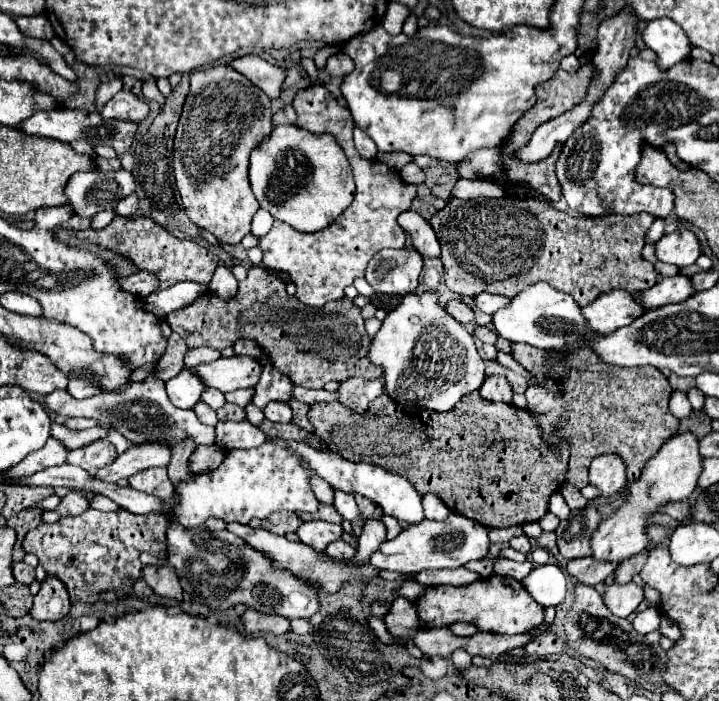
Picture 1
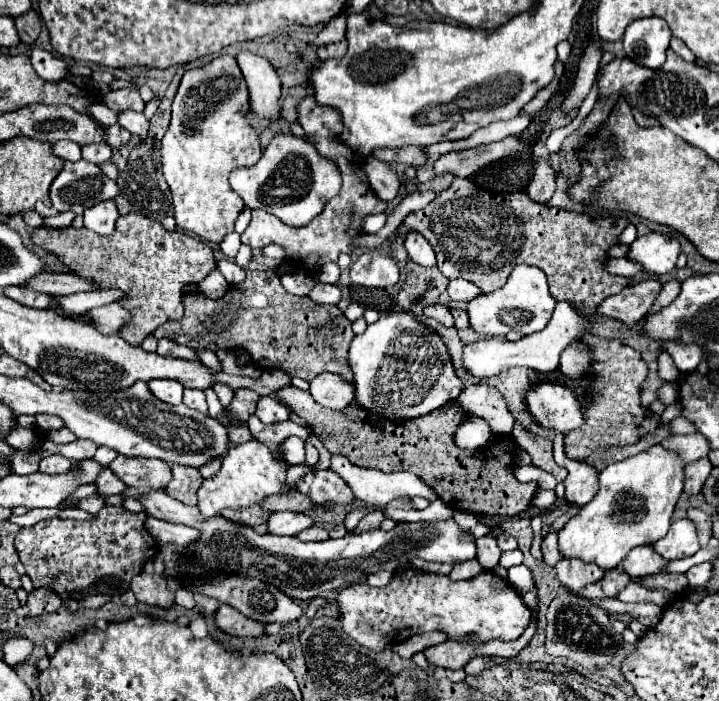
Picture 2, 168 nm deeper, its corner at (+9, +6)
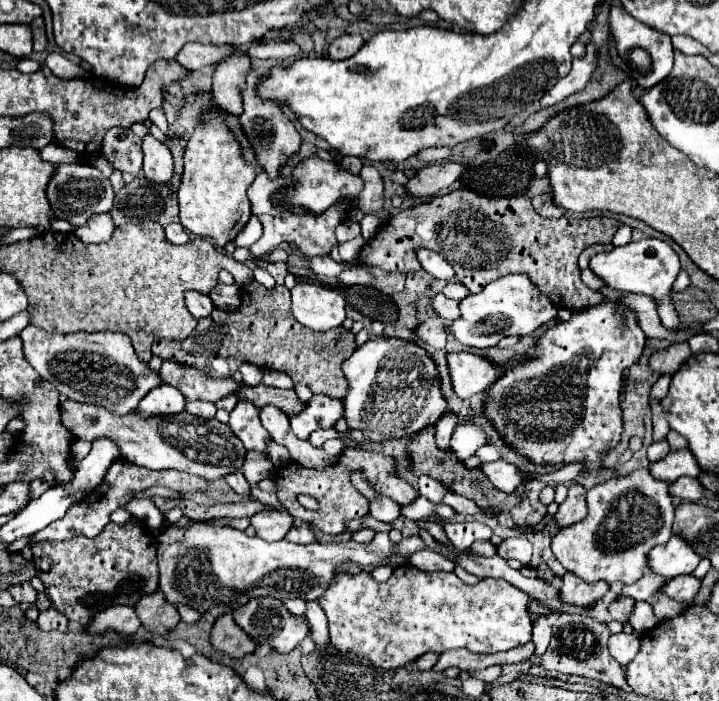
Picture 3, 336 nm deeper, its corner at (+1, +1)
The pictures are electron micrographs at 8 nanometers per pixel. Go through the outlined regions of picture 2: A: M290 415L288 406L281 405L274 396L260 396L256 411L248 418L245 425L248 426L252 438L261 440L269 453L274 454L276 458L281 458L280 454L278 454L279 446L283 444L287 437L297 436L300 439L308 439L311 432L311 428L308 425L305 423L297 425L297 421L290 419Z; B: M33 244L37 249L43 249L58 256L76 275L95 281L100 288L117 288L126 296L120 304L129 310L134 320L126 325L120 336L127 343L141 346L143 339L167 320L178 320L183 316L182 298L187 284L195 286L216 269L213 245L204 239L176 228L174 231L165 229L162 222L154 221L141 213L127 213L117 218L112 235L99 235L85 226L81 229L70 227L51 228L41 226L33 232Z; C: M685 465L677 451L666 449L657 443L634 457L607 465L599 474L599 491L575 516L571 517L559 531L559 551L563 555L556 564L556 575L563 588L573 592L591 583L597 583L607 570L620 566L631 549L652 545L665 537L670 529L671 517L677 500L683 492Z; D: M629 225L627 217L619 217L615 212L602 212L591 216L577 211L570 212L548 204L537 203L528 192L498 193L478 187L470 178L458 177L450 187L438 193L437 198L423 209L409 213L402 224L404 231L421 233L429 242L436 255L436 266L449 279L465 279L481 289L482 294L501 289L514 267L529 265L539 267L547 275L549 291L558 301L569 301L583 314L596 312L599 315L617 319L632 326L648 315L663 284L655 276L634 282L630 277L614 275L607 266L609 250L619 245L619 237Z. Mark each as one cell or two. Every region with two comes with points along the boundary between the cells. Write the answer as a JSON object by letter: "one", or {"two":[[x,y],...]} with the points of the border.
{"A":{"two":[[254,413],[266,424],[286,418],[289,419]]},"B":"one","C":{"two":[[563,558],[579,558],[583,561],[594,562],[605,572]]},"D":{"two":[[631,283],[608,296],[595,309],[596,311]]}}

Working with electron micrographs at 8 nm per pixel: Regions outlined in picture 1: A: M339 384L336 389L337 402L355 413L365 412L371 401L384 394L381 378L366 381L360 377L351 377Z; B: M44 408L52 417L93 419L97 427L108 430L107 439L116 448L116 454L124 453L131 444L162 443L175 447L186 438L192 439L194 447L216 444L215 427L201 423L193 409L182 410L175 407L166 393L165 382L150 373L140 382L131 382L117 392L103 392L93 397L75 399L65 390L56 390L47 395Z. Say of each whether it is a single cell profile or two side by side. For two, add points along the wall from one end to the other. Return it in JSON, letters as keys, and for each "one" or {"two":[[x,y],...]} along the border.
{"A":"one","B":{"two":[[108,430],[115,429],[130,444]]}}

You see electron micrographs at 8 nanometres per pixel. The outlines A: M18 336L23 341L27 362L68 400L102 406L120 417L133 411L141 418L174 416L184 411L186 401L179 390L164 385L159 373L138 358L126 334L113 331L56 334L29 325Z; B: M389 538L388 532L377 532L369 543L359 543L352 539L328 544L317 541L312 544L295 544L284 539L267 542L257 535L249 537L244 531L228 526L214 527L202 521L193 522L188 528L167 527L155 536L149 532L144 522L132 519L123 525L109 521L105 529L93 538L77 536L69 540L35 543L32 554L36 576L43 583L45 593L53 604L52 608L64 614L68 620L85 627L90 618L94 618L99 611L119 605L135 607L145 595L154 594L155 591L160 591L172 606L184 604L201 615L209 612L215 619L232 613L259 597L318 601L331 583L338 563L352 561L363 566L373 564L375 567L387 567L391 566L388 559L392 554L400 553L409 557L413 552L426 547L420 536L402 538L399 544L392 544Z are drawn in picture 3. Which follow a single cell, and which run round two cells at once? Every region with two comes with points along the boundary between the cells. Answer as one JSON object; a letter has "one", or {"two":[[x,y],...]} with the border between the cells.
{"A":{"two":[[162,383],[153,387],[138,402],[135,406],[136,410]]},"B":{"two":[[157,536],[157,563],[158,590]]}}

